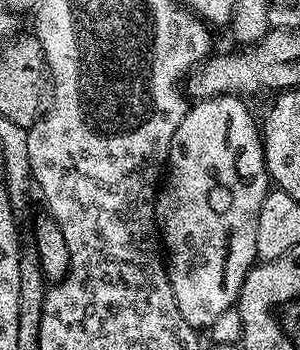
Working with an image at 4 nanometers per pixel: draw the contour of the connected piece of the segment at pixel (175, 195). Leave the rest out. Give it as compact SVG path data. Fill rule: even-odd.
M212 96L206 100L196 101L186 111L183 122L179 122L179 130L175 130L175 138L171 138L171 150L167 161L167 171L163 176L157 194L157 227L163 244L173 244L173 261L167 264L169 281L175 290L175 302L179 305L179 312L186 319L187 324L198 330L207 330L214 324L220 314L236 305L239 290L247 278L249 269L257 260L255 250L255 226L259 218L259 206L263 206L263 198L271 191L269 171L265 168L265 146L261 139L258 121L253 121L246 101L239 96Z

